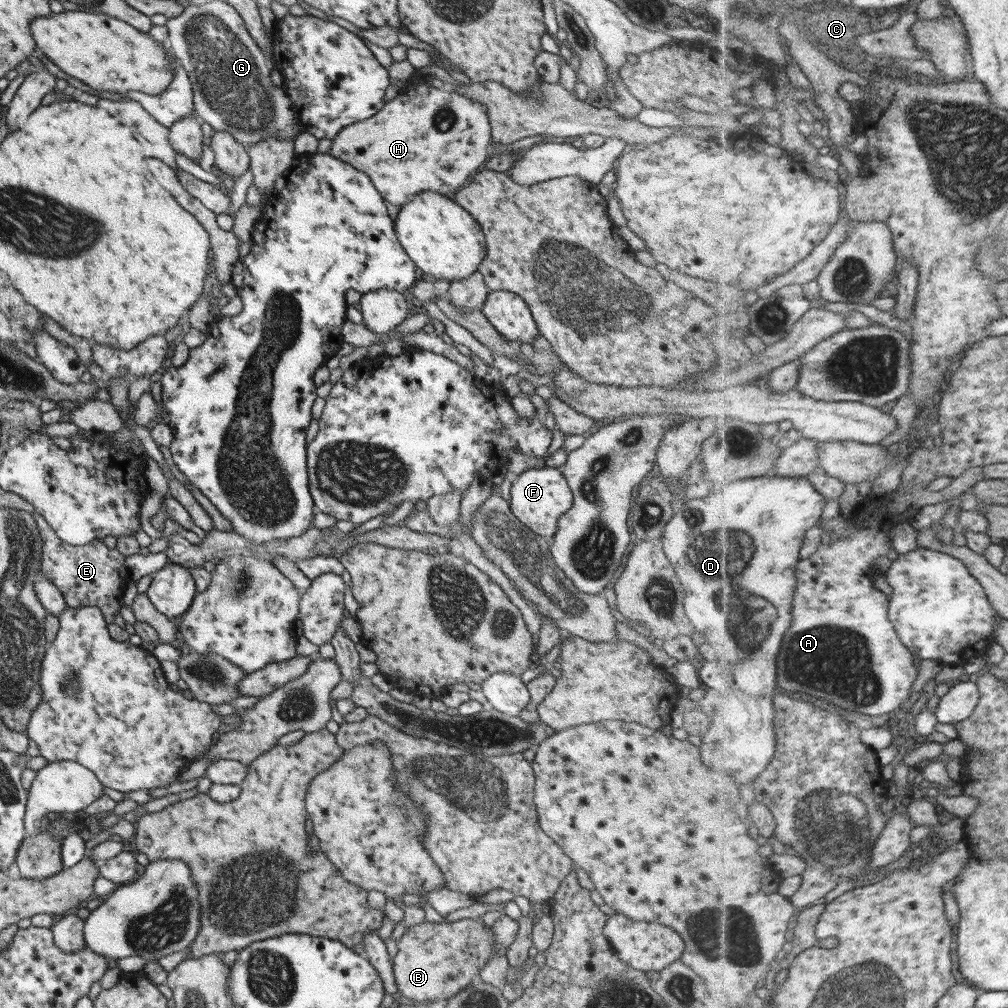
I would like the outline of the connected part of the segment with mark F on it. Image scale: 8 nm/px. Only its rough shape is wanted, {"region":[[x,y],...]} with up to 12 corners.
{"region":[[557,467],[527,469],[510,486],[513,516],[551,538],[572,494]]}

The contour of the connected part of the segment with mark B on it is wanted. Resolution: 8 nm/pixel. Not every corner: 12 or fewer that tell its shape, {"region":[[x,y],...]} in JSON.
{"region":[[480,918],[411,925],[398,1001],[448,1000],[493,954]]}

